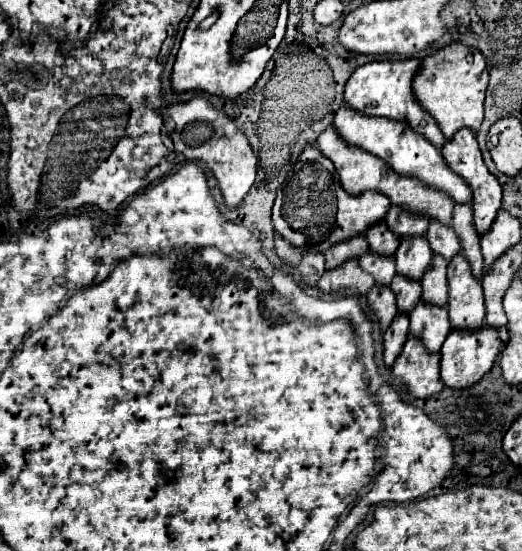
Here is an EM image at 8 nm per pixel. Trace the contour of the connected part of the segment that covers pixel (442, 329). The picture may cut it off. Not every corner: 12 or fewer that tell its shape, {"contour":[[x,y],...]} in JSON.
{"contour":[[446,305],[410,311],[410,333],[438,353],[450,333]]}

